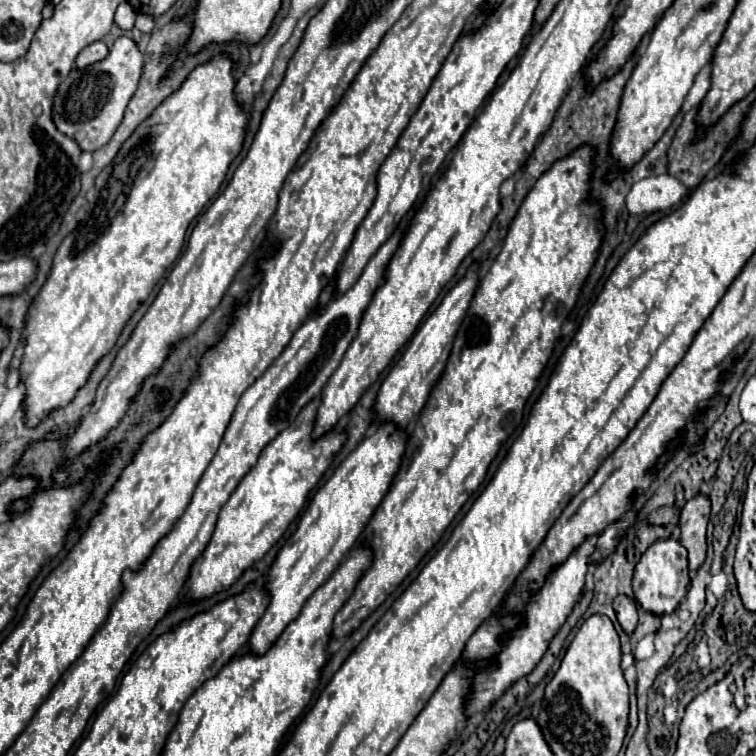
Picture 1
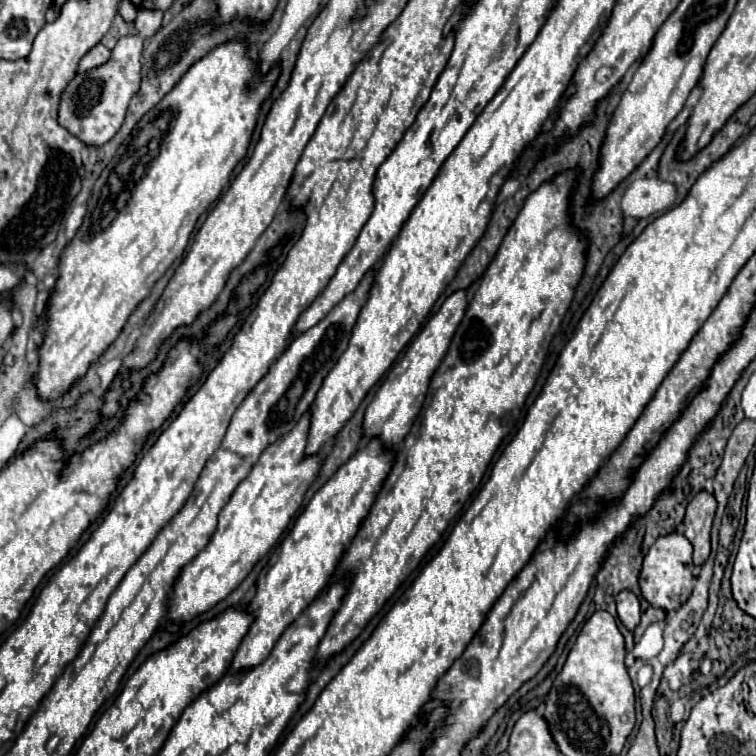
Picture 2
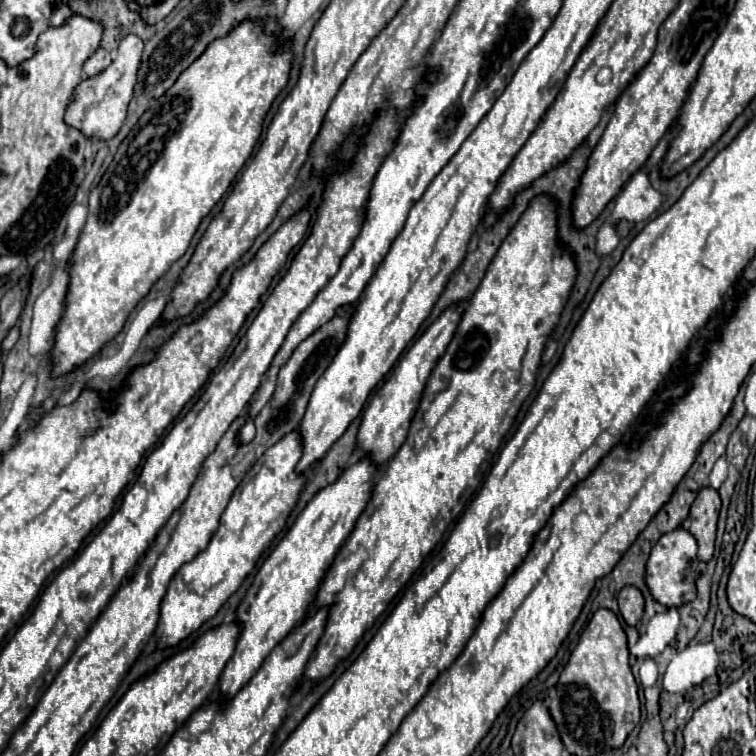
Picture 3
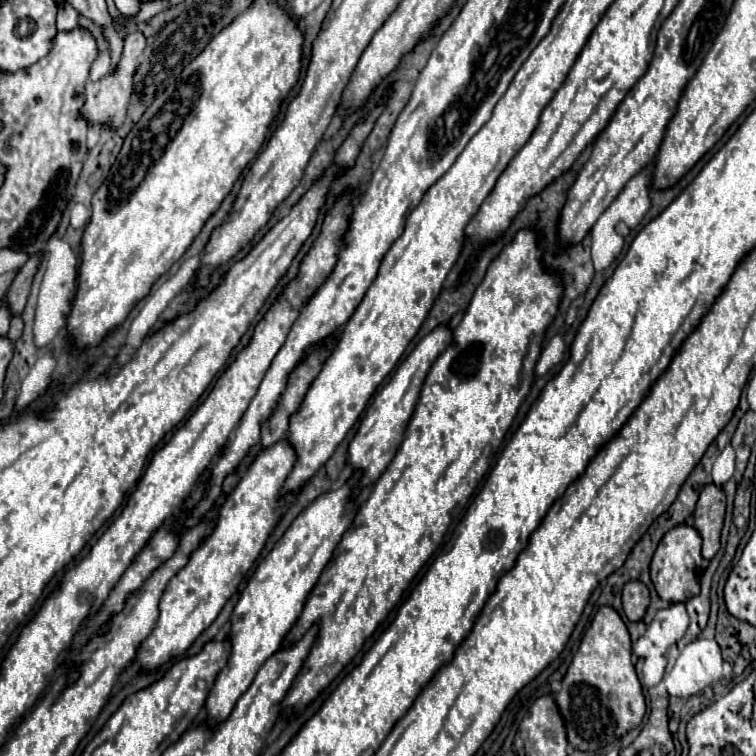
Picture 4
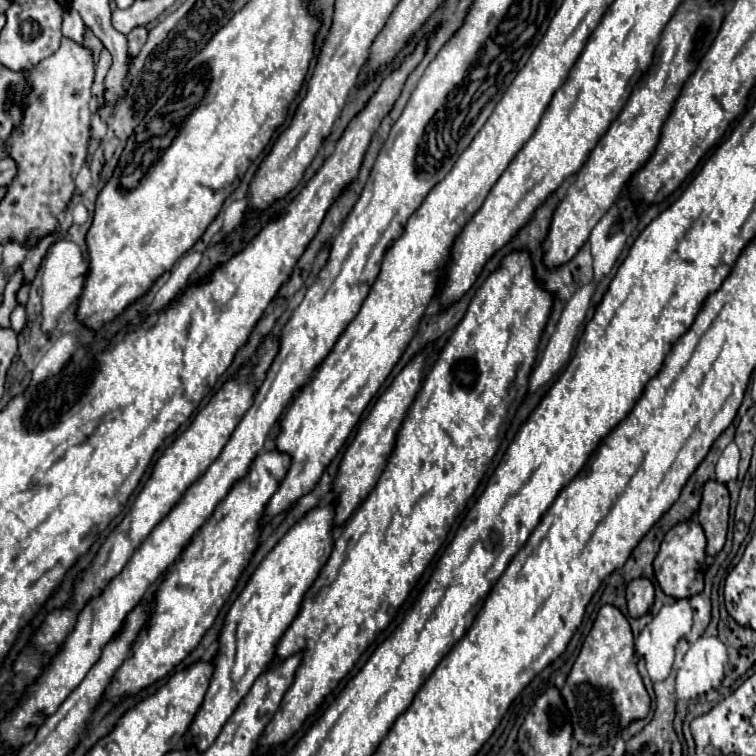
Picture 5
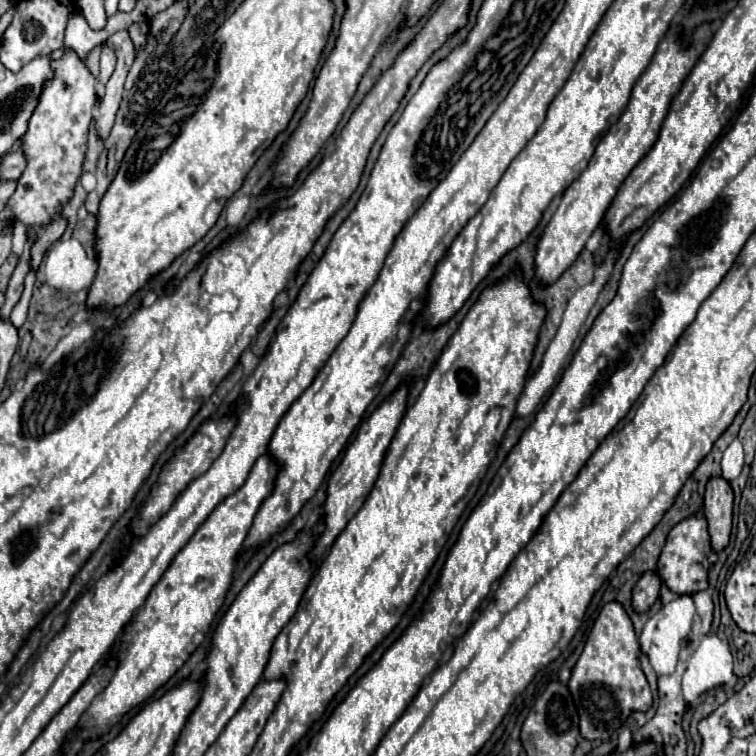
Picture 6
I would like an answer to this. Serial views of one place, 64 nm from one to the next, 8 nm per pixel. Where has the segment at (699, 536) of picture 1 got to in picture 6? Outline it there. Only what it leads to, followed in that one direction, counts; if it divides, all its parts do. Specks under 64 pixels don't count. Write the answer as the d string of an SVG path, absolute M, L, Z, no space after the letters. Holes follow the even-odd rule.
M712 478L706 486L704 500L708 530L712 538L712 550L722 552L730 542L732 532L732 514L734 514L734 492L728 480Z

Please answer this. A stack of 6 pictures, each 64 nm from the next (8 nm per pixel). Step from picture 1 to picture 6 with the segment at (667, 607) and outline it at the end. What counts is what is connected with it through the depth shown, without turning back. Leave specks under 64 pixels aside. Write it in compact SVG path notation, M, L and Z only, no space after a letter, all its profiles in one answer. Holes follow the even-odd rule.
M702 514L690 516L682 522L678 522L664 544L664 550L660 554L660 566L658 574L662 576L664 584L676 592L676 594L696 594L700 590L708 588L708 570L710 570L710 534L708 534L708 522Z

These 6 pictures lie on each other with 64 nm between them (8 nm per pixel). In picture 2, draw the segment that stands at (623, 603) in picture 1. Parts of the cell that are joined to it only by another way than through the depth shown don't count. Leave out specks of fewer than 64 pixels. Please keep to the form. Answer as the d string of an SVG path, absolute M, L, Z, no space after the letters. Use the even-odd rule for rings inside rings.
M622 590L616 596L616 608L618 608L618 618L628 630L634 630L640 622L640 600L634 592Z

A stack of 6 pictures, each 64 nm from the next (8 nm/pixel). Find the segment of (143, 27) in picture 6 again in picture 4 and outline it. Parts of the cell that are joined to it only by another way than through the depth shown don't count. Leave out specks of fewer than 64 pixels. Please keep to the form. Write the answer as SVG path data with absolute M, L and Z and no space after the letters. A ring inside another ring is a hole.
M130 32L124 40L124 52L122 52L122 60L118 68L98 82L88 82L86 102L82 108L82 114L88 122L104 122L104 124L112 124L114 128L118 128L124 122L126 108L128 108L130 94L132 94L132 76L134 76L134 70L136 70L138 58L142 56L144 46L146 46L146 36L142 32Z

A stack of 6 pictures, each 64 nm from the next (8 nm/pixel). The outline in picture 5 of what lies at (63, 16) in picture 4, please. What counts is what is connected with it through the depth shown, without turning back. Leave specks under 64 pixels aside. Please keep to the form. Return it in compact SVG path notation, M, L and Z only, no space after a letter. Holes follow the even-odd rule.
M66 10L66 12L64 12L62 34L64 34L66 38L72 38L72 42L80 42L80 46L84 46L86 24L82 22L82 18L80 18L80 14L78 14L76 10Z

